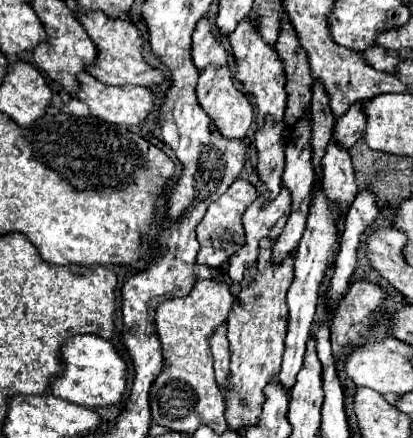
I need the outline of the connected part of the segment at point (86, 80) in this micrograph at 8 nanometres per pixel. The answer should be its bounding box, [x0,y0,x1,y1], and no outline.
[74,72,154,126]

